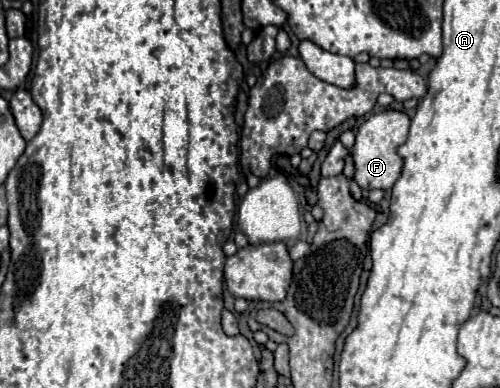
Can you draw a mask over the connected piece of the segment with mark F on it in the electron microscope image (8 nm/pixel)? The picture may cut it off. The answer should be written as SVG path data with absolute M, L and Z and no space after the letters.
M380 111L376 115L370 115L356 133L356 143L350 149L350 157L354 161L354 181L360 185L360 189L392 189L392 185L398 181L404 159L396 153L400 145L404 145L410 129L410 117L400 111Z

